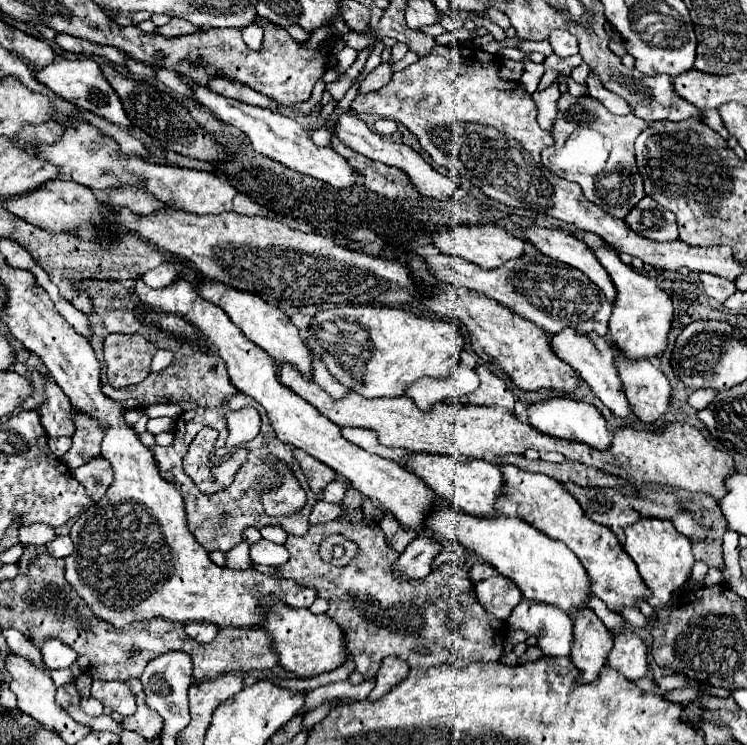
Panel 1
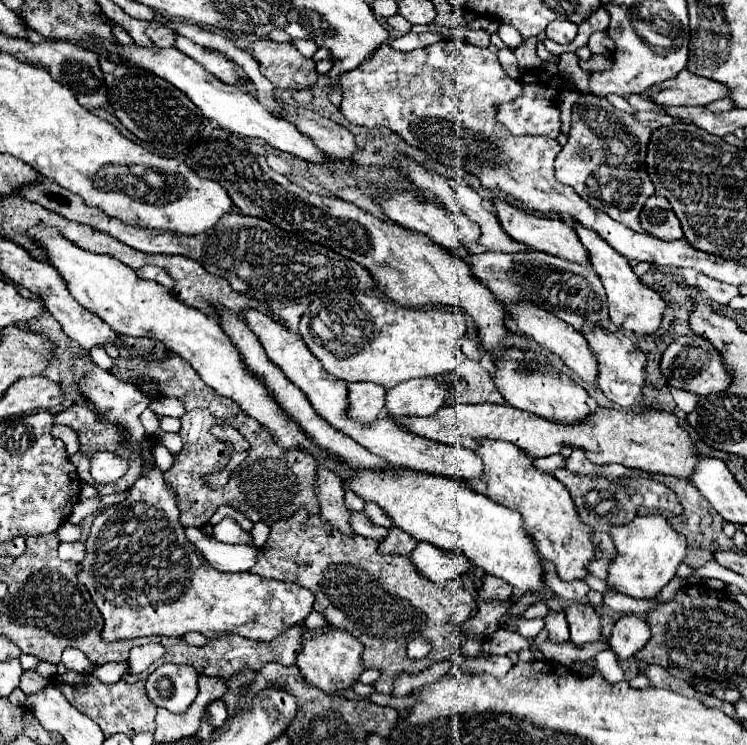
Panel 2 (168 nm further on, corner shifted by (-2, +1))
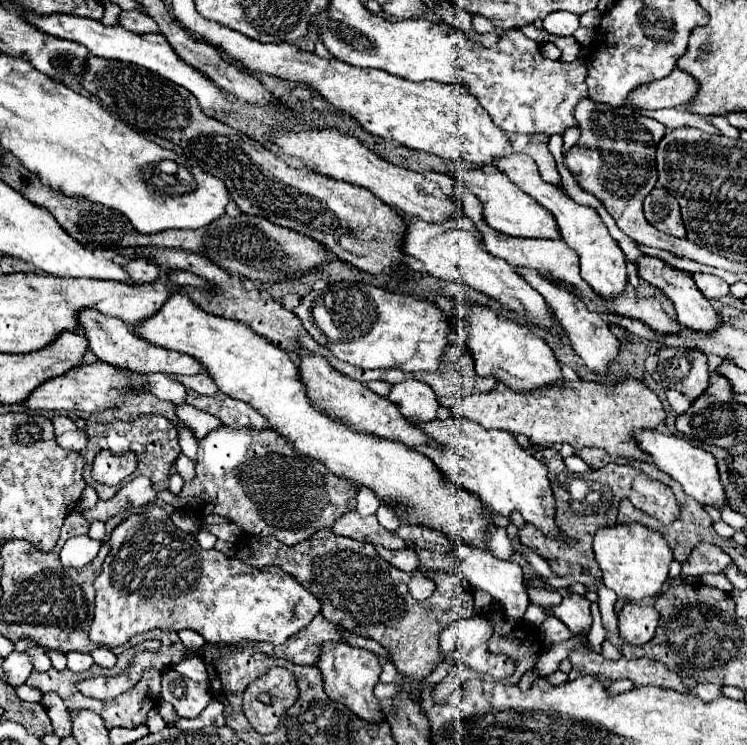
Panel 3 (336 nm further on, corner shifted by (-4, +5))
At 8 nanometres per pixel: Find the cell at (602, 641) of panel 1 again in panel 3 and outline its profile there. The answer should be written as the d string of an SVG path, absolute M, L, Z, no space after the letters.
M566 595L560 605L556 605L554 615L574 633L590 629L592 615L590 615L590 601L584 595Z

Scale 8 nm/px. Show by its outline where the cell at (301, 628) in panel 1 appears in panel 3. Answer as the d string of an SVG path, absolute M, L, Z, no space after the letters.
M328 643L326 647L322 647L322 657L316 665L322 671L324 689L326 689L330 699L346 705L352 713L356 713L364 721L374 721L374 723L386 721L382 705L374 697L374 685L378 683L382 667L380 667L378 657L372 651L366 651L366 649L360 649L360 647L350 647L346 643L336 643L336 645Z

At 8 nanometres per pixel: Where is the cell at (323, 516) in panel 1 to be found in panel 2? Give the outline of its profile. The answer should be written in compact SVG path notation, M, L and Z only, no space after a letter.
M350 513L350 527L354 533L360 533L360 535L366 535L366 537L374 537L378 541L382 541L386 535L388 535L388 529L386 527L376 527L368 517L366 513Z

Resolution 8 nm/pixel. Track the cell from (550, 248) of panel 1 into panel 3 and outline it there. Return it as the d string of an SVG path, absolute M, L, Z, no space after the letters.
M470 169L470 171L452 171L450 177L456 181L456 191L452 199L460 203L462 191L476 195L482 203L482 217L492 229L512 235L512 237L554 237L560 239L558 225L550 211L538 205L530 195L518 189L504 173L498 169Z

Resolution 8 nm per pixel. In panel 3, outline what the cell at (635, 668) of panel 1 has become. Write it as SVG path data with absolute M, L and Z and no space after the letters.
M624 603L624 607L618 613L620 637L632 645L644 645L654 637L658 619L660 613L654 609L652 603Z

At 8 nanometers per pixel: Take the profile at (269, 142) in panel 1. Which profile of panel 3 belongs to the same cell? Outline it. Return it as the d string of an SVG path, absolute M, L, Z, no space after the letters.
M26 13L24 19L30 21L30 23L34 23L34 27L40 29L42 33L50 33L50 35L60 37L60 39L82 43L96 57L116 59L116 61L124 61L124 63L134 63L134 65L140 65L140 67L146 67L150 71L158 73L160 77L166 77L168 81L174 81L176 85L188 89L198 99L198 103L200 103L200 107L204 111L206 109L226 111L226 113L232 111L228 99L224 97L224 91L218 85L214 85L206 75L202 75L200 71L196 71L188 63L184 63L174 53L174 49L166 41L166 37L162 37L160 33L156 33L156 35L138 35L138 33L126 31L120 25L106 27L100 21L94 21L94 19L88 19L88 17L76 17L76 15L64 15L64 13L50 13L48 17L34 17L34 13Z

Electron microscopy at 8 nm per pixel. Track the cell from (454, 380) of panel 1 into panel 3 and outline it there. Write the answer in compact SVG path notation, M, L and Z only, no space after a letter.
M408 379L396 383L388 395L388 401L392 401L408 421L436 419L436 409L438 409L436 395L432 387L422 381Z

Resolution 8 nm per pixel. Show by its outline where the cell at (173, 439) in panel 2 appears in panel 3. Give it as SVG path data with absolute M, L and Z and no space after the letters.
M180 455L178 461L176 461L176 471L180 473L180 477L186 481L192 481L194 479L194 463L186 457L186 455Z

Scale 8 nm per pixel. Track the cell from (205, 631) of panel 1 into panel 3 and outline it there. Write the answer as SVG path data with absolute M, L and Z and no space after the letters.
M184 629L184 631L178 631L178 635L180 635L180 641L186 645L186 649L202 649L206 645L204 637L196 631Z

